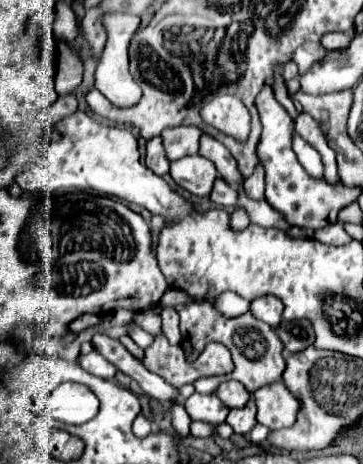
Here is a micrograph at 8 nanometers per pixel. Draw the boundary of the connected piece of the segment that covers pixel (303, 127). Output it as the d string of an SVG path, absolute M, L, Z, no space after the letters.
M301 112L296 117L296 133L308 141L312 147L316 147L316 151L322 155L324 159L324 165L326 165L326 171L324 171L324 179L328 183L340 183L340 177L338 177L338 171L336 171L336 159L334 159L334 151L328 147L326 139L324 139L324 133L318 125L318 121L314 121L310 115Z

